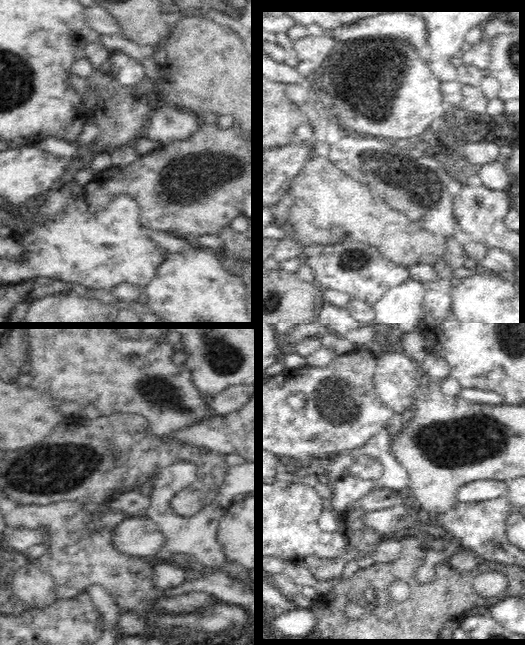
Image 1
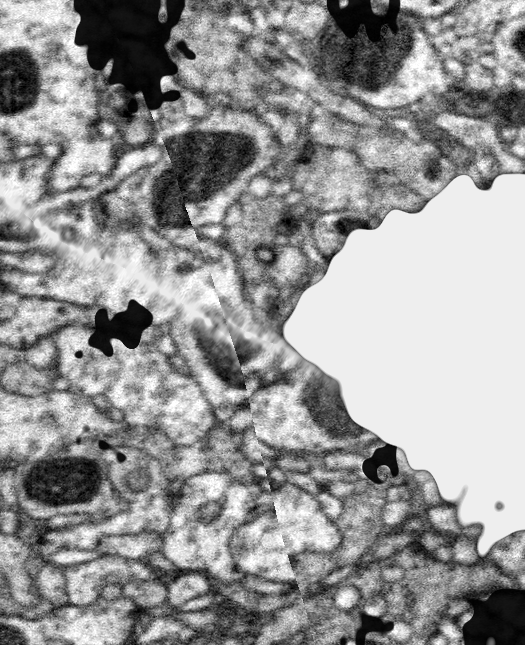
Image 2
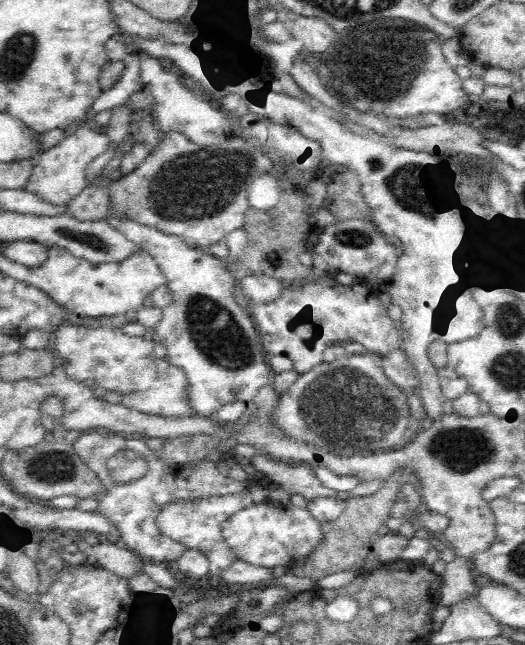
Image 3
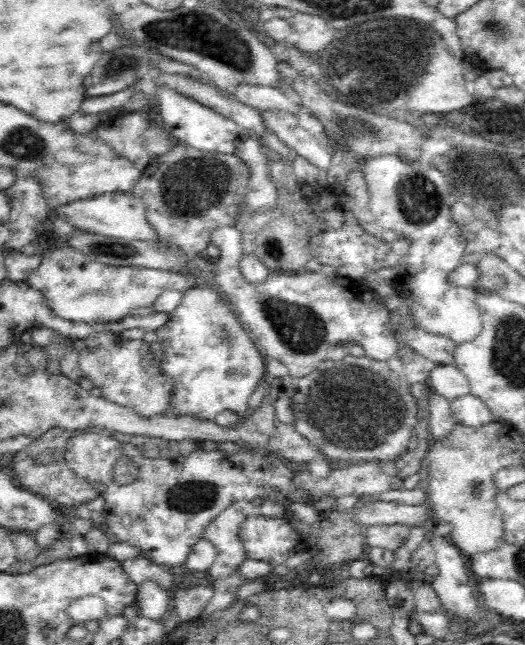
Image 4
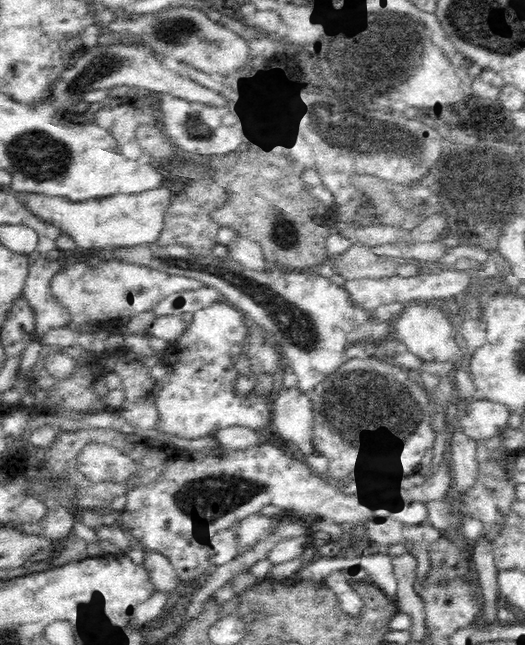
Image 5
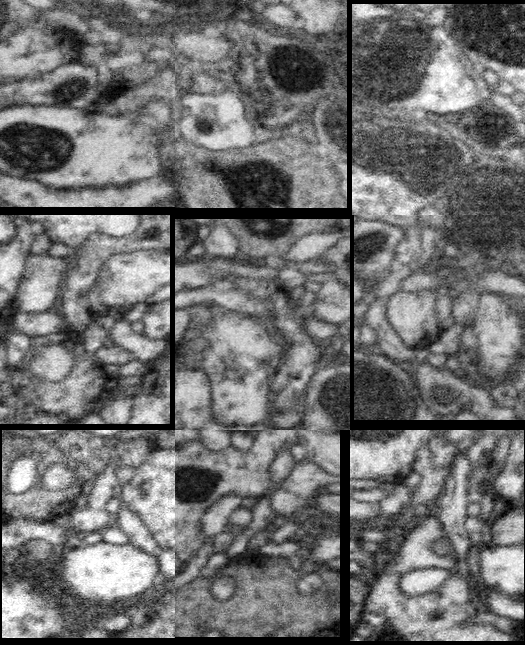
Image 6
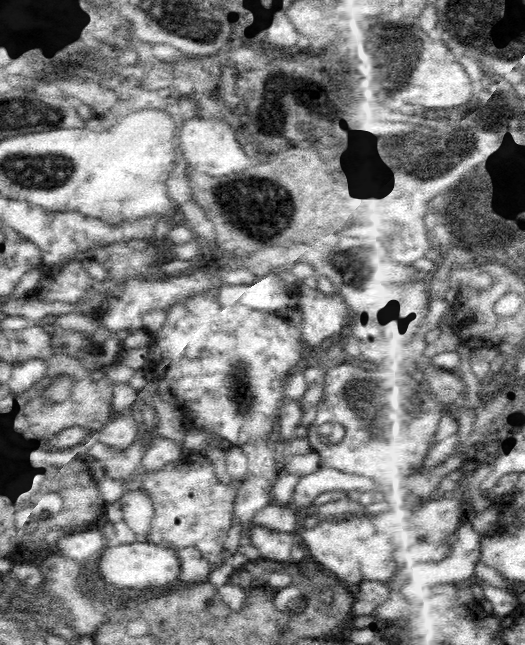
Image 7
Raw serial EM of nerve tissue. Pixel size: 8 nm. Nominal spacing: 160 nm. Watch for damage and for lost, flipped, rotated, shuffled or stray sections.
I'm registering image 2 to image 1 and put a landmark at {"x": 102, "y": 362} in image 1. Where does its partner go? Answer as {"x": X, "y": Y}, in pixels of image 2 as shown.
{"x": 121, "y": 371}

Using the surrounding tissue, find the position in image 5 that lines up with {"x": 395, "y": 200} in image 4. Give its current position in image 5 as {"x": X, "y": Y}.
{"x": 384, "y": 197}

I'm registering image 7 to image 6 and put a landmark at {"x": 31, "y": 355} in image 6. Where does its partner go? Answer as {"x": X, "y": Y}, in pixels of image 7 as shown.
{"x": 30, "y": 375}

